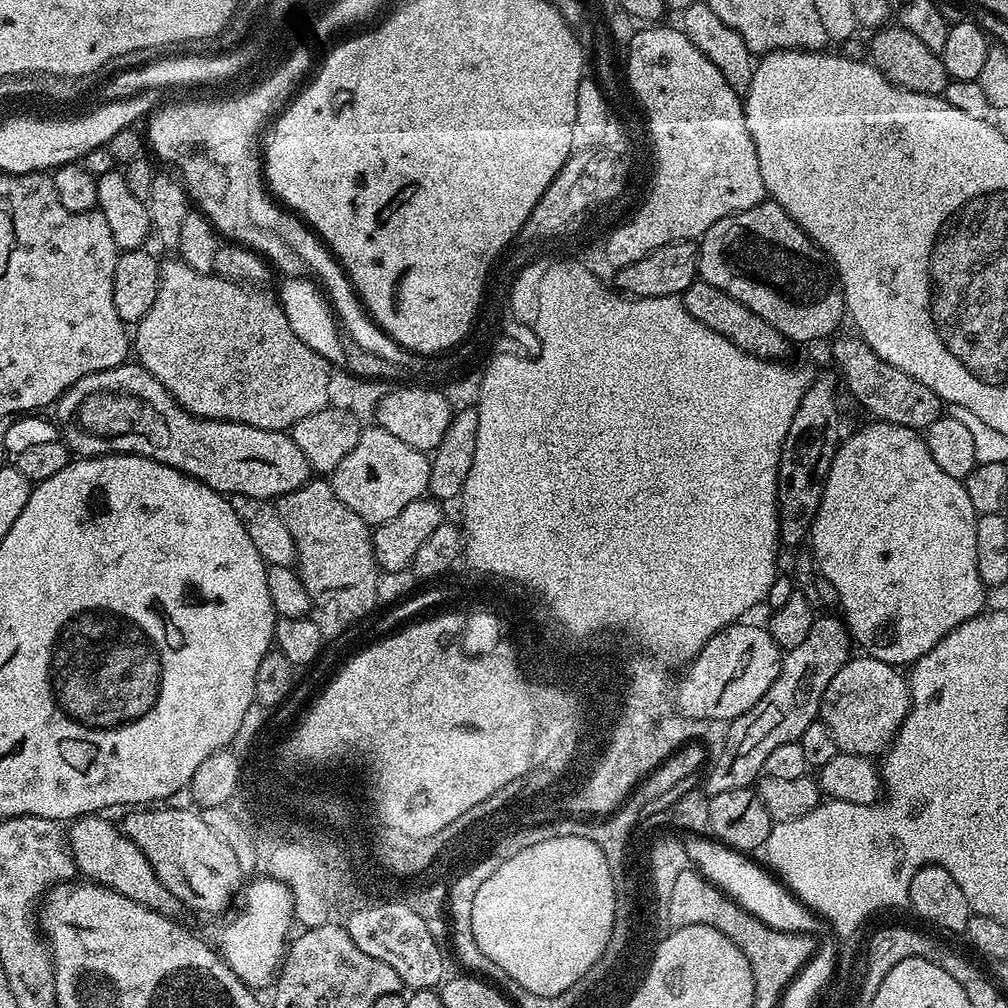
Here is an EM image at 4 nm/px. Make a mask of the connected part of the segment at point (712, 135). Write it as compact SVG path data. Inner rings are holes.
M660 26L637 27L626 44L632 52L632 84L647 104L651 130L655 132L660 172L647 207L627 227L620 228L608 245L608 255L621 268L646 258L650 250L658 250L658 246L666 246L671 240L699 241L710 226L722 218L758 206L766 196L754 138L750 138L746 126L741 93L733 90L726 78L722 78L722 70L718 70L718 66L690 42L690 38L686 38L683 30L676 26L656 27Z

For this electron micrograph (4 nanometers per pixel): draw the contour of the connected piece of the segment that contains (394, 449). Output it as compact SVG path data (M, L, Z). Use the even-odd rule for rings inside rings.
M365 427L361 431L358 446L354 446L354 450L350 450L350 454L346 454L342 462L338 462L336 469L330 473L330 483L334 494L342 502L346 502L346 506L350 506L350 510L354 510L358 518L362 518L370 526L375 526L390 522L390 518L397 516L405 506L410 506L410 502L421 499L428 492L430 460L425 453L414 450L414 446L406 446L406 442L394 438L394 434L390 434L386 429L371 427Z

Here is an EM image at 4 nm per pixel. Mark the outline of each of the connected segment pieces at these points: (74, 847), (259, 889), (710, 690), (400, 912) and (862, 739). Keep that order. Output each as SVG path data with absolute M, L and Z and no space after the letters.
M104 814L82 816L79 820L71 821L67 829L68 849L72 851L79 875L105 888L113 888L118 894L164 916L179 917L182 911L180 900L174 898L166 886L162 886L158 874L154 874L154 866L150 866L146 860L146 854L142 854L131 838L117 825L115 828L106 817Z
M256 878L250 884L243 889L240 913L220 932L218 951L242 983L261 990L275 981L290 943L288 920L293 919L292 896L282 881Z
M737 622L719 631L706 642L696 659L687 665L688 673L681 678L680 685L674 688L674 707L685 720L731 722L754 706L780 673L782 650L770 638L767 627L744 623L748 622Z
M376 902L371 911L361 912L360 915L348 912L346 927L350 938L354 938L354 944L360 950L370 954L370 958L378 958L378 962L386 962L386 966L391 966L398 973L400 983L405 989L435 989L445 979L441 941L430 934L422 916L414 914L409 906L401 902Z
M873 656L851 657L830 680L819 719L831 732L838 752L871 757L883 753L904 724L911 700L907 679L899 669Z

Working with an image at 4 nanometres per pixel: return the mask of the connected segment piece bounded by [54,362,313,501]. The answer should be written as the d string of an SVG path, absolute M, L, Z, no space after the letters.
M125 362L116 368L86 374L60 395L54 411L59 435L77 457L107 456L109 452L145 456L210 486L216 492L237 492L250 498L275 501L301 488L313 475L306 454L298 450L287 431L258 430L258 426L229 420L203 420L201 416L190 414L139 362Z

